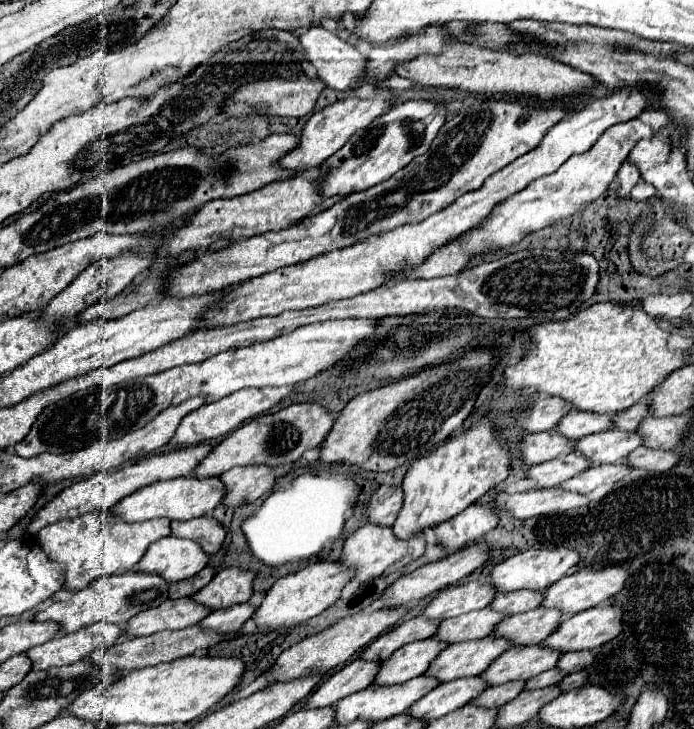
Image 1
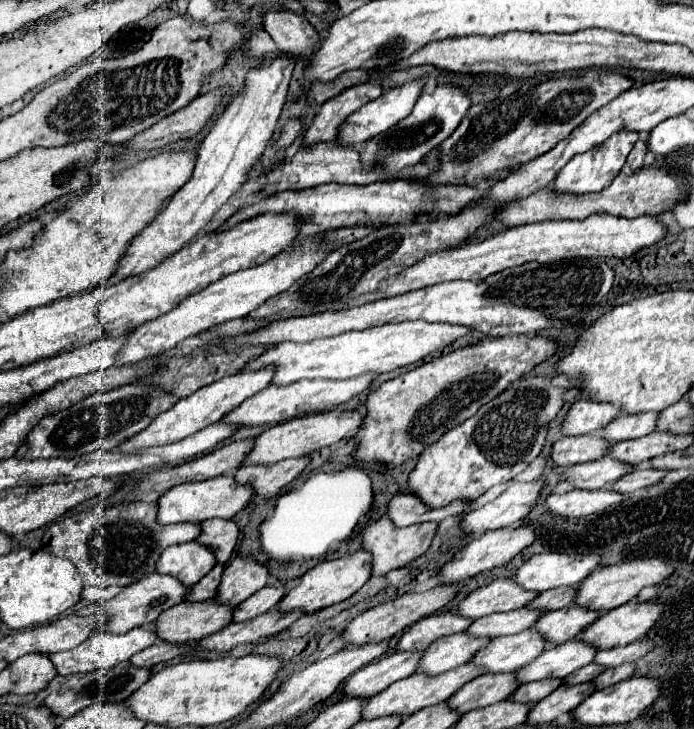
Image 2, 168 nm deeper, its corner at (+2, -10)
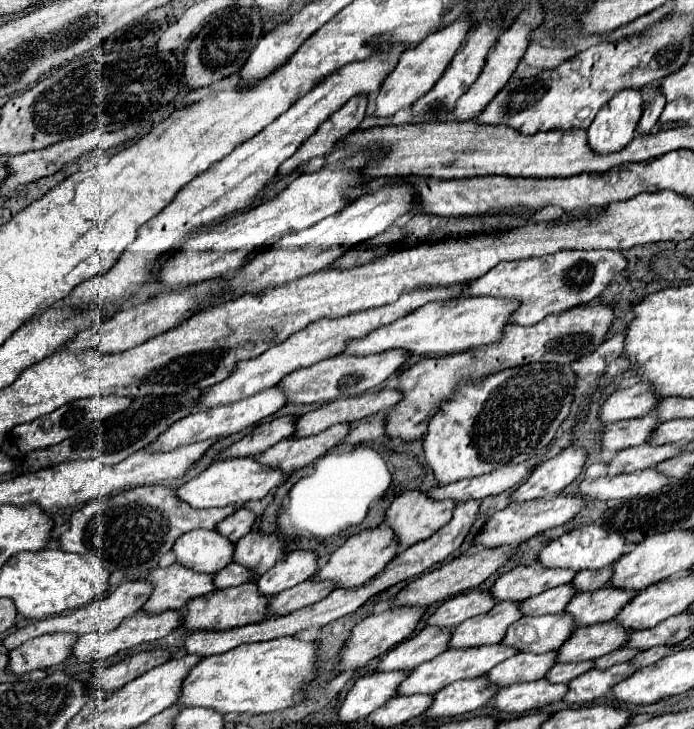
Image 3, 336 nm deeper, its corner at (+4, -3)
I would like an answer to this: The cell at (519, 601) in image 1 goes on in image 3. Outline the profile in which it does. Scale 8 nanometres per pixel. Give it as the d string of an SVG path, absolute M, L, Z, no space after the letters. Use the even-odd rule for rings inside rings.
M611 567L603 569L591 569L591 571L579 571L577 577L573 579L573 585L579 587L579 591L593 591L599 587L605 587L613 575Z

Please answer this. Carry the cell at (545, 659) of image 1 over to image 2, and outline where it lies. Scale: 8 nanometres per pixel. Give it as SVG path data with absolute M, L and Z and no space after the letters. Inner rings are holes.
M569 640L559 646L545 648L535 660L519 668L515 674L519 684L527 684L543 678L565 678L567 674L591 664L597 650L581 640Z

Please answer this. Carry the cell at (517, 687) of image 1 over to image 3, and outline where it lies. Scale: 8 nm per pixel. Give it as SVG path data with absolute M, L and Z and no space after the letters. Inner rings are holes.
M581 661L581 663L557 663L549 673L547 679L553 683L569 683L571 679L587 673L595 667L595 661Z

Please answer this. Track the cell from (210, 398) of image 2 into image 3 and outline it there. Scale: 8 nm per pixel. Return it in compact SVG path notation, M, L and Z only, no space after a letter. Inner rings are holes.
M465 283L449 285L449 287L441 287L441 285L421 287L421 289L415 289L411 293L403 293L395 303L389 303L389 305L381 305L381 307L373 307L373 309L365 309L365 311L355 311L355 313L349 313L349 315L337 317L337 319L319 319L319 321L307 325L305 329L297 331L293 337L289 337L281 345L275 345L273 349L269 349L269 353L255 357L253 361L241 361L241 365L237 365L237 369L225 381L213 385L211 389L205 389L203 395L199 397L197 405L199 407L227 405L229 401L239 401L239 399L251 397L251 395L259 393L261 389L267 389L269 385L277 385L285 375L289 375L301 367L311 367L323 359L339 355L347 347L349 341L363 339L373 329L379 329L381 325L389 325L389 323L397 321L399 317L405 317L405 313L413 313L415 309L423 307L429 301L447 301L447 299L457 297L465 287L467 287Z

